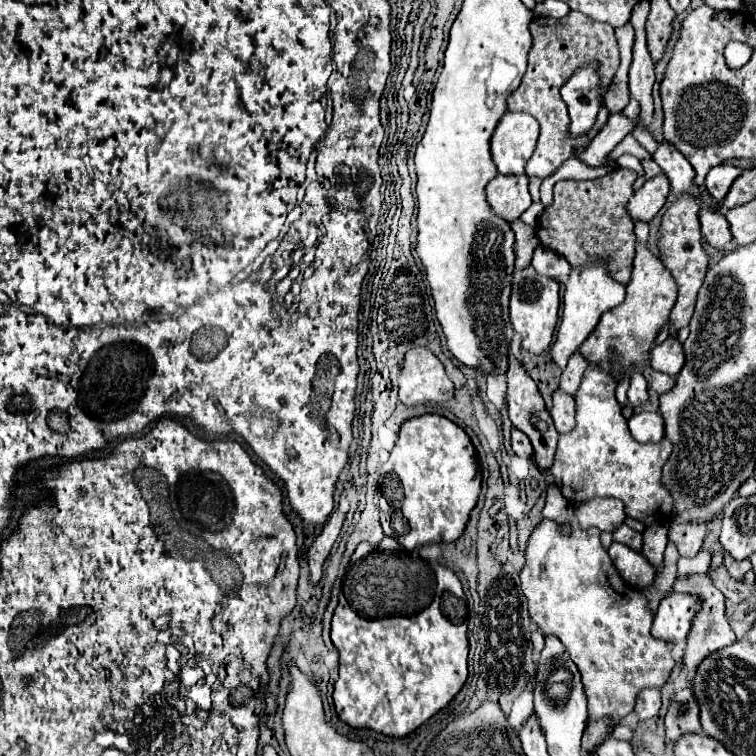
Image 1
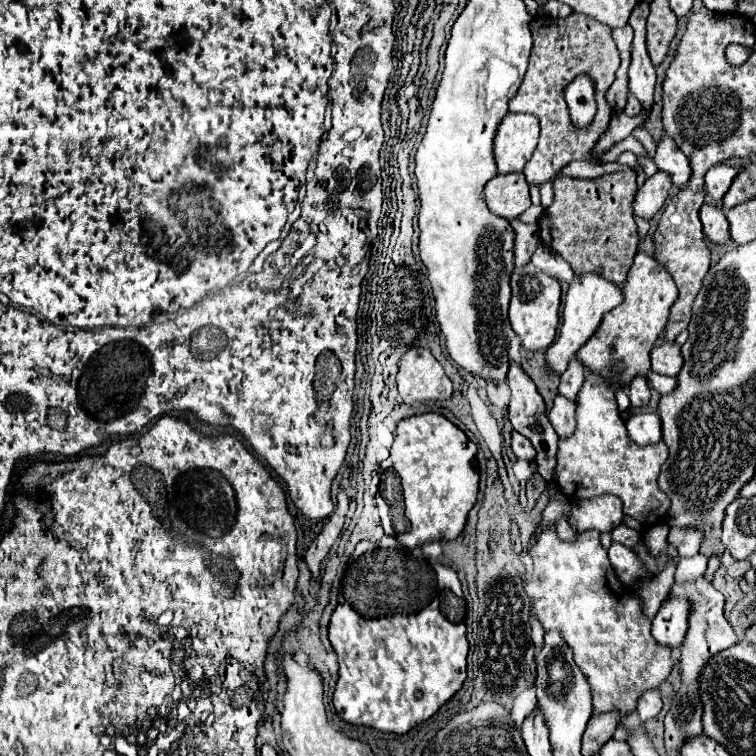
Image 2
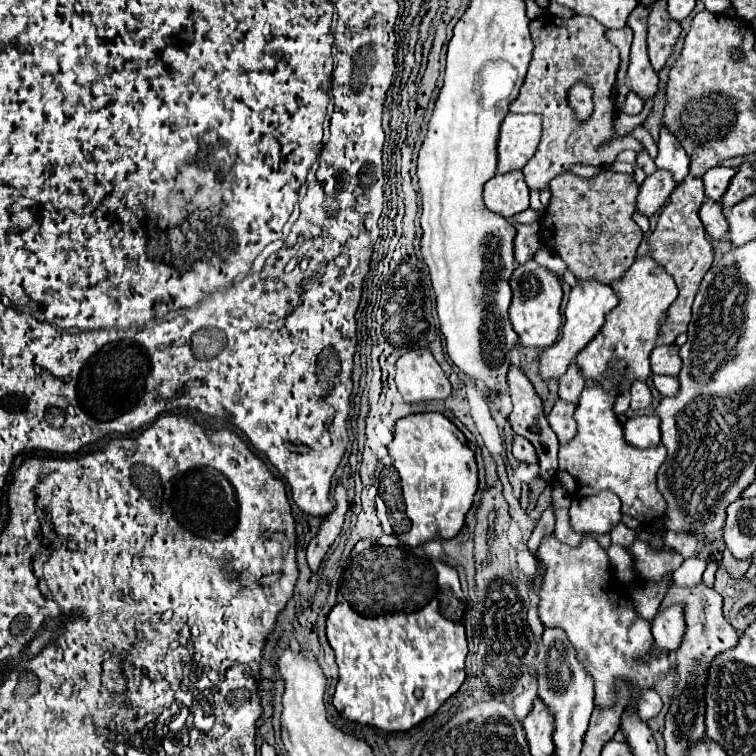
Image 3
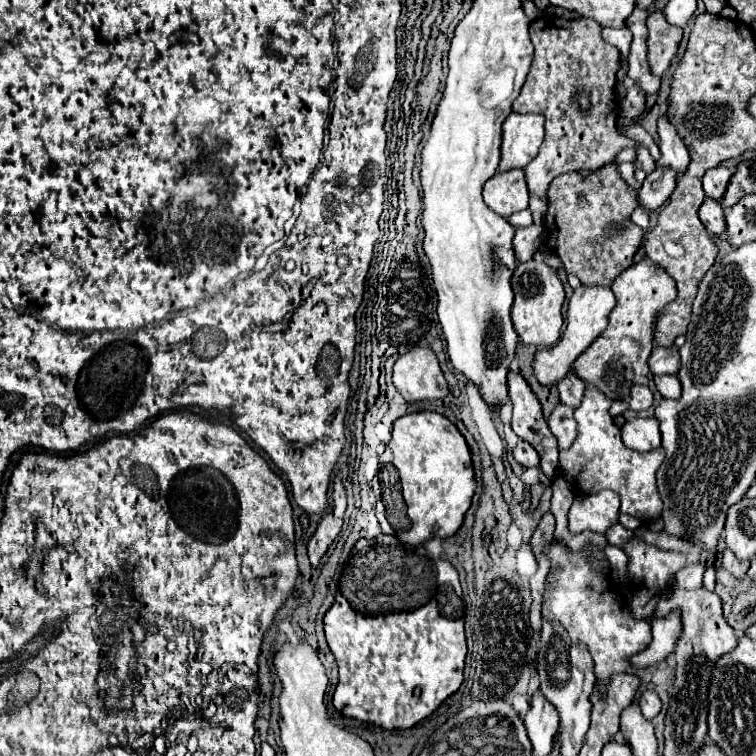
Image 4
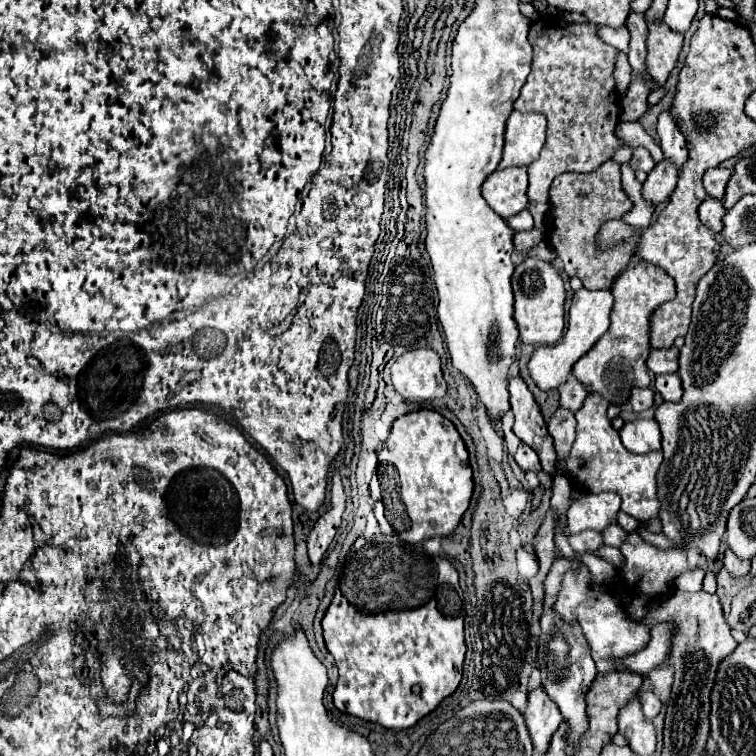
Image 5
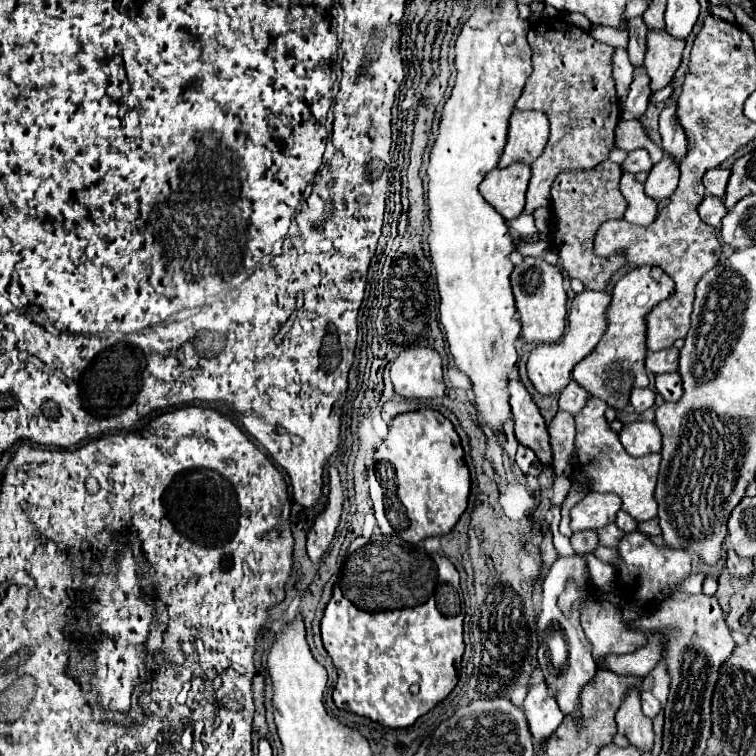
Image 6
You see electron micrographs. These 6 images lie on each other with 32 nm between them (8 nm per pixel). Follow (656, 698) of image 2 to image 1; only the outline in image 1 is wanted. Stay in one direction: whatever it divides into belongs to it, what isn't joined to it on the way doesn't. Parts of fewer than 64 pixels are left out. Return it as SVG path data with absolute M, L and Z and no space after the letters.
M644 688L636 696L636 706L634 712L638 720L648 720L656 716L660 710L660 690L658 688Z

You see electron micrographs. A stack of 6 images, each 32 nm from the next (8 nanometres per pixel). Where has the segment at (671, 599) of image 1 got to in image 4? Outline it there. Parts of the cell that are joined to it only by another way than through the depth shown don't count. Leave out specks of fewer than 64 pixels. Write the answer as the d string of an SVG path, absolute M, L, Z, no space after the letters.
M676 610L668 612L666 616L658 618L658 620L652 620L652 638L654 640L644 652L640 652L632 658L632 664L650 666L650 664L664 660L668 654L674 652L680 632L682 632L682 620Z

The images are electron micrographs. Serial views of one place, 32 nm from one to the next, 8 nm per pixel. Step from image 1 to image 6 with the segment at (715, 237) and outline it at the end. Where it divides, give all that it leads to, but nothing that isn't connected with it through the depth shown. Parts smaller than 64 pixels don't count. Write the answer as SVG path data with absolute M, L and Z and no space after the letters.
M706 196L706 198L702 200L702 204L698 206L698 212L700 212L700 218L702 218L706 224L710 224L716 232L720 230L720 222L722 222L722 218L726 216L726 208L724 208L722 200L716 200L714 196Z

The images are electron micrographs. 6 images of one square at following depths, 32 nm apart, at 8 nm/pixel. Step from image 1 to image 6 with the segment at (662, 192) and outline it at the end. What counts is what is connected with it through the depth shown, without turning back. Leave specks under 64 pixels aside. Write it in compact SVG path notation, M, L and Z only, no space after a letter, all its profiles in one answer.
M664 156L658 164L654 164L654 168L648 174L648 180L644 184L644 192L646 196L662 202L666 200L678 186L678 164L672 164L672 160L668 160L668 156Z

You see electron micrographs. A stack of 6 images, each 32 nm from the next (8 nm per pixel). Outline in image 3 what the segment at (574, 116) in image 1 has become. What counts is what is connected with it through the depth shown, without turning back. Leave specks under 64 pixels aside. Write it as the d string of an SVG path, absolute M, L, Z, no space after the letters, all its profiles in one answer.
M576 82L570 90L568 90L568 104L574 110L576 120L586 122L592 116L594 110L594 102L592 102L592 88L586 82Z

